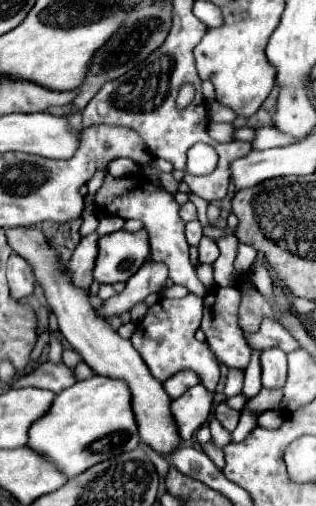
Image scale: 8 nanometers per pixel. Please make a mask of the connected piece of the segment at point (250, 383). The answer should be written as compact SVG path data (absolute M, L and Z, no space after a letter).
M253 351L250 363L245 369L244 388L242 394L246 395L248 399L256 396L261 388L261 365L260 365L260 351Z

